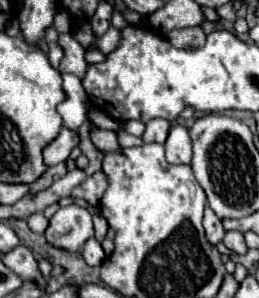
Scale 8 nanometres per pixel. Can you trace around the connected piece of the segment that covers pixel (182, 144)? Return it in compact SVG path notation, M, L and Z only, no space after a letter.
M173 125L169 131L169 137L165 141L165 153L167 161L173 165L189 163L191 161L191 137L189 131L181 125Z

